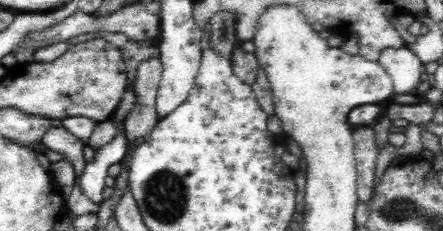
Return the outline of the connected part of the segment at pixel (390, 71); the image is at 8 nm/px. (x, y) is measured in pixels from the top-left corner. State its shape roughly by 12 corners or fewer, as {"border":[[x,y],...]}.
{"border":[[384,48],[377,63],[396,94],[414,94],[423,62],[403,48]]}

